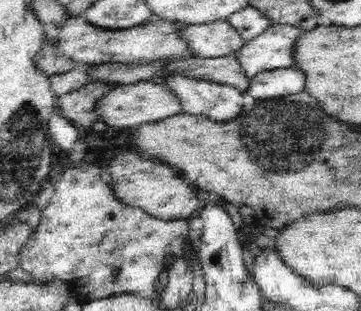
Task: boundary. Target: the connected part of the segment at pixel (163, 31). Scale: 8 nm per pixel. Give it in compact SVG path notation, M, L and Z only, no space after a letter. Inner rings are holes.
M83 16L65 19L58 24L59 34L44 42L52 42L52 48L60 56L69 57L76 64L97 64L103 62L146 62L161 58L189 58L190 54L184 46L184 40L178 40L178 28L181 26L177 21L159 20L159 24L150 21L133 29L101 29L89 24Z

